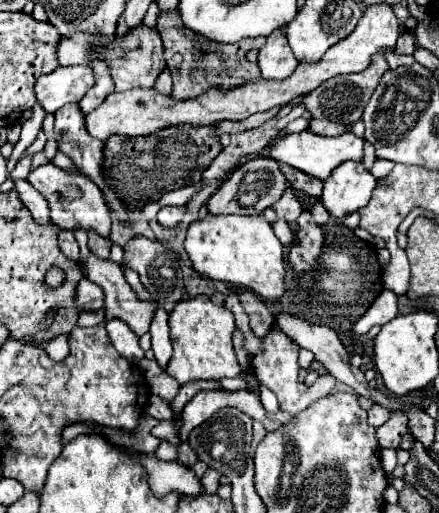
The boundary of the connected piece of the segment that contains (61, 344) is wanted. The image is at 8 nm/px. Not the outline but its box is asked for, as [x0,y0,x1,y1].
[40,335,68,361]

